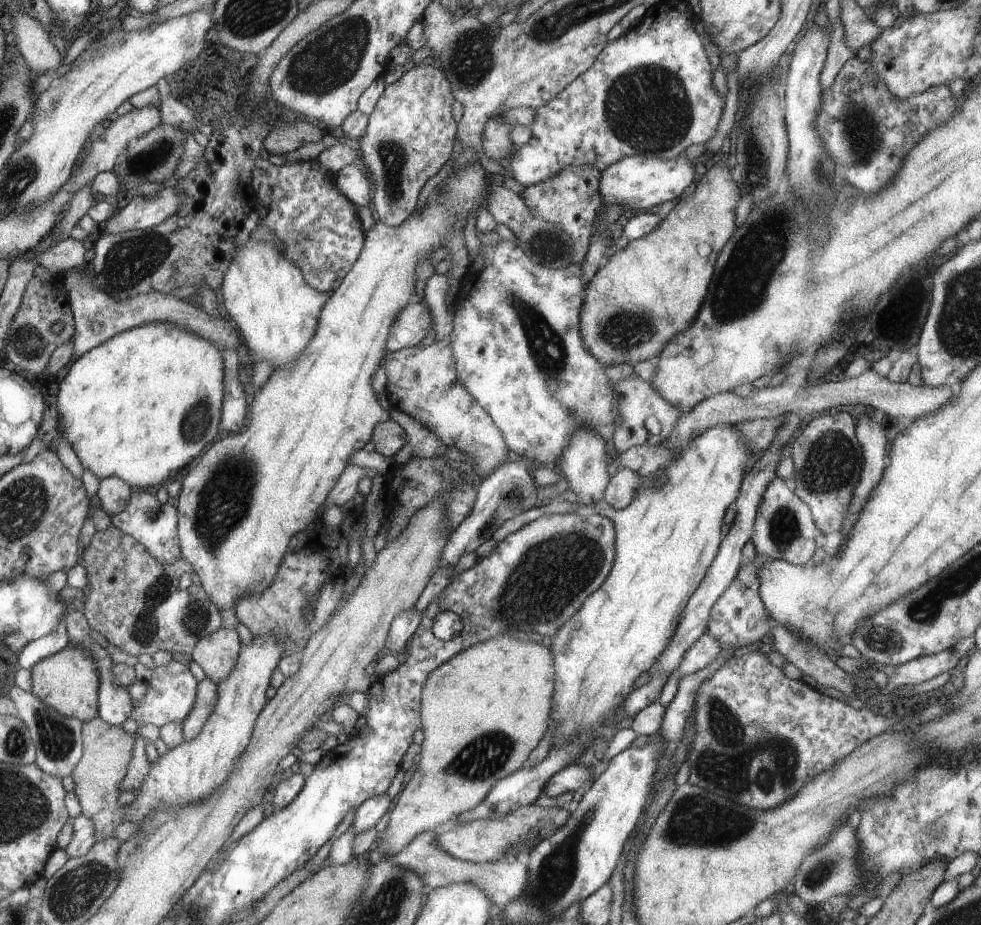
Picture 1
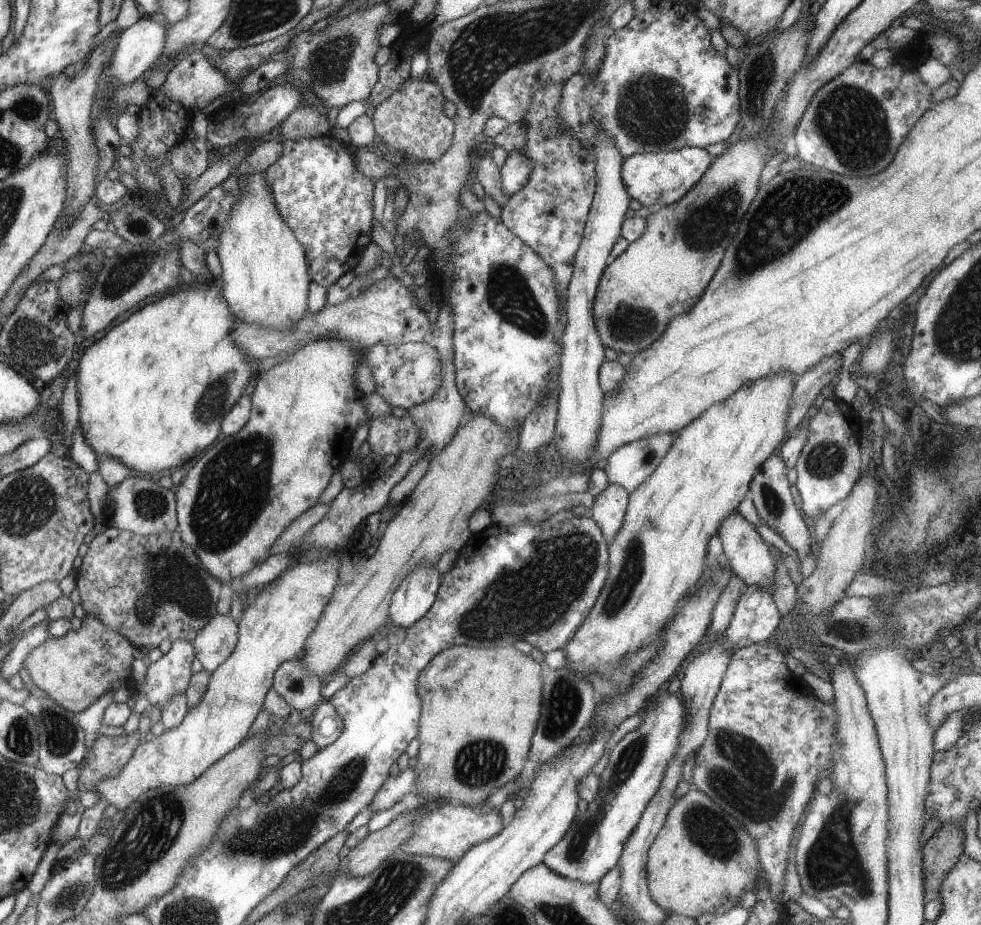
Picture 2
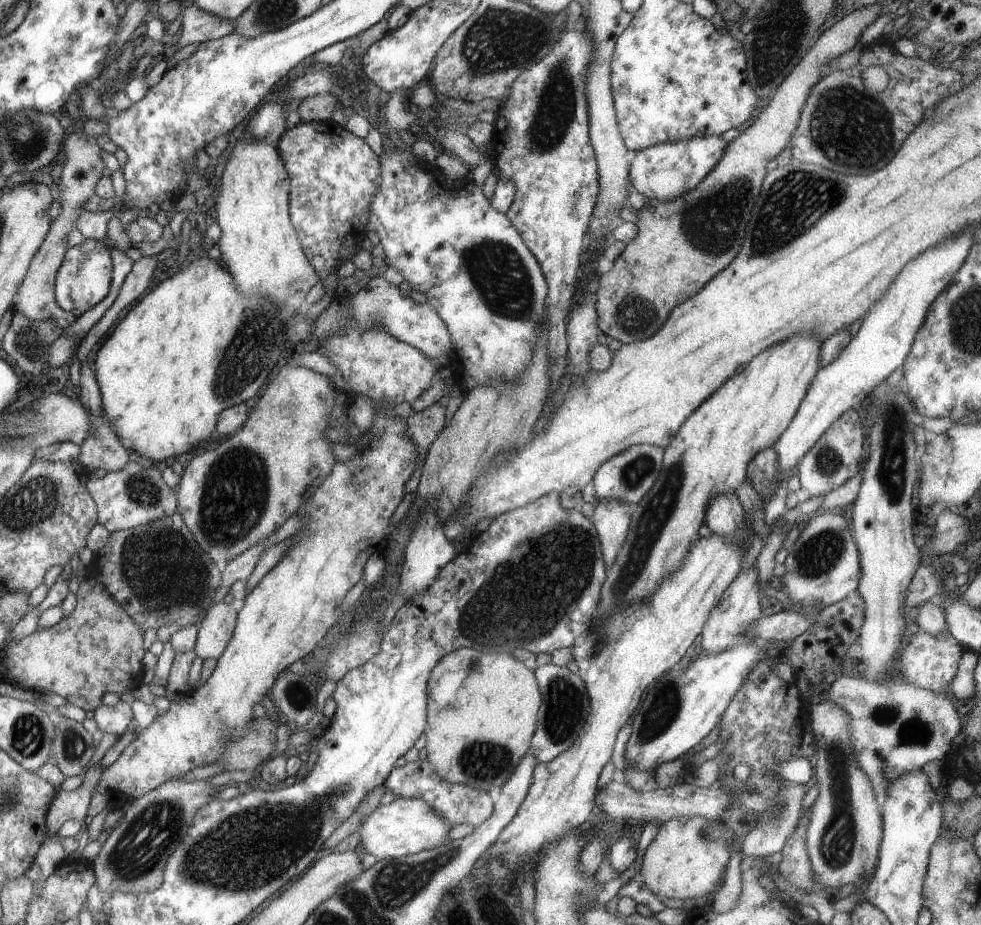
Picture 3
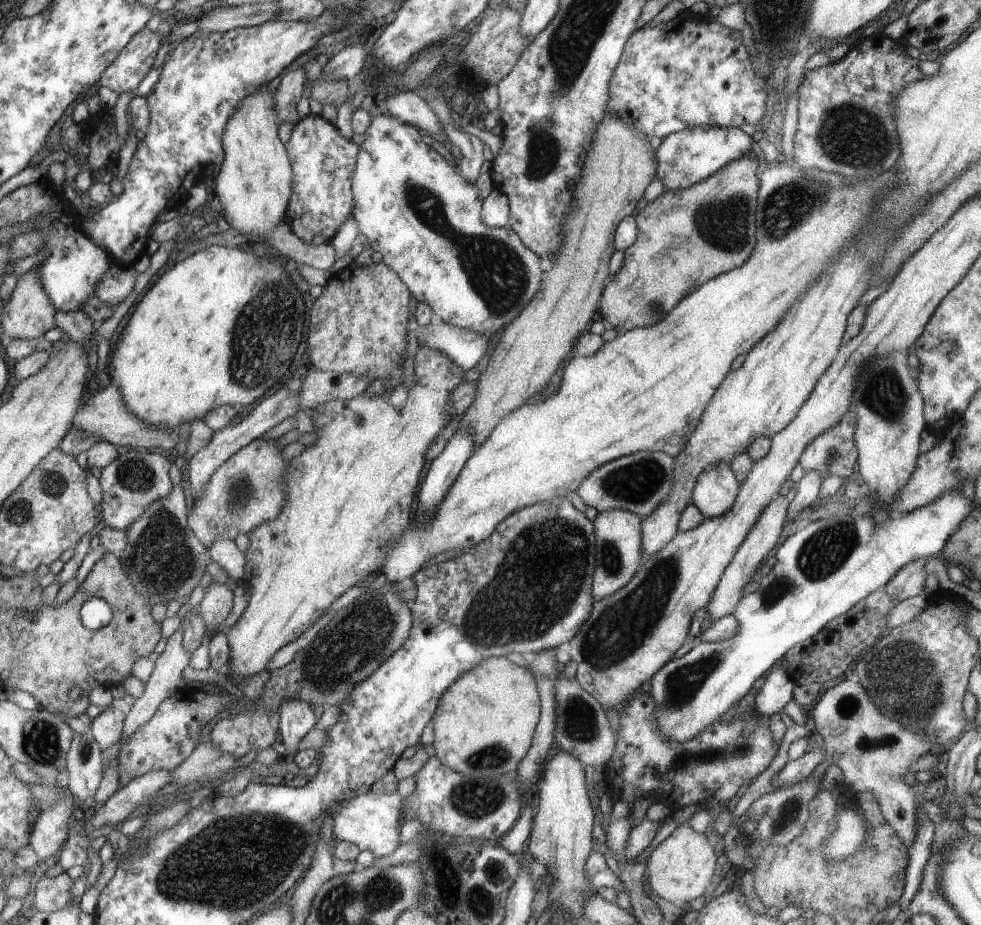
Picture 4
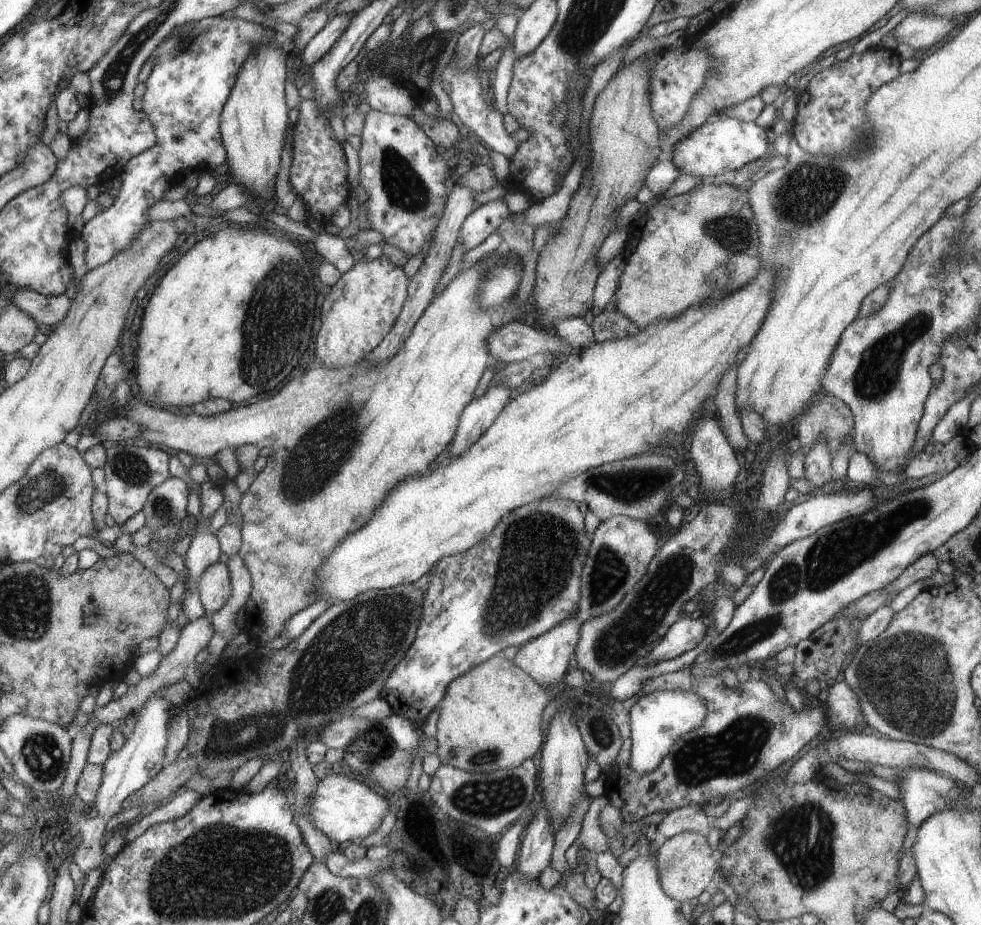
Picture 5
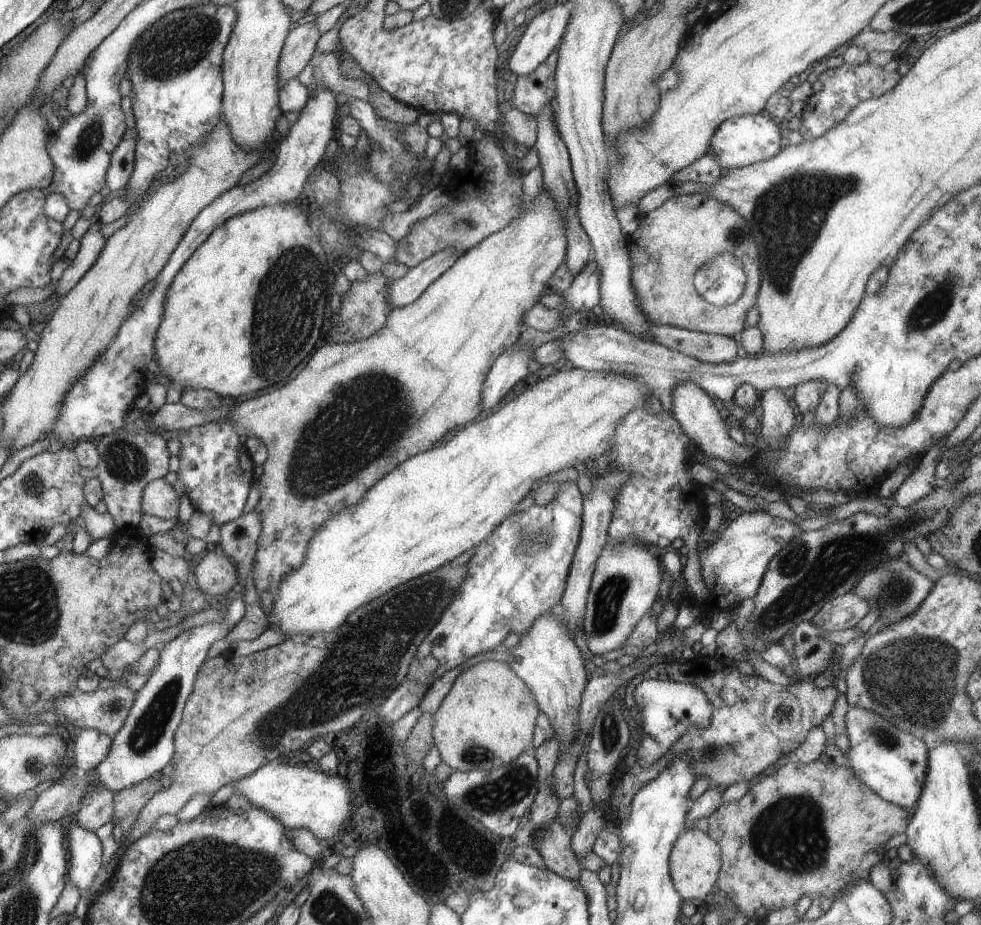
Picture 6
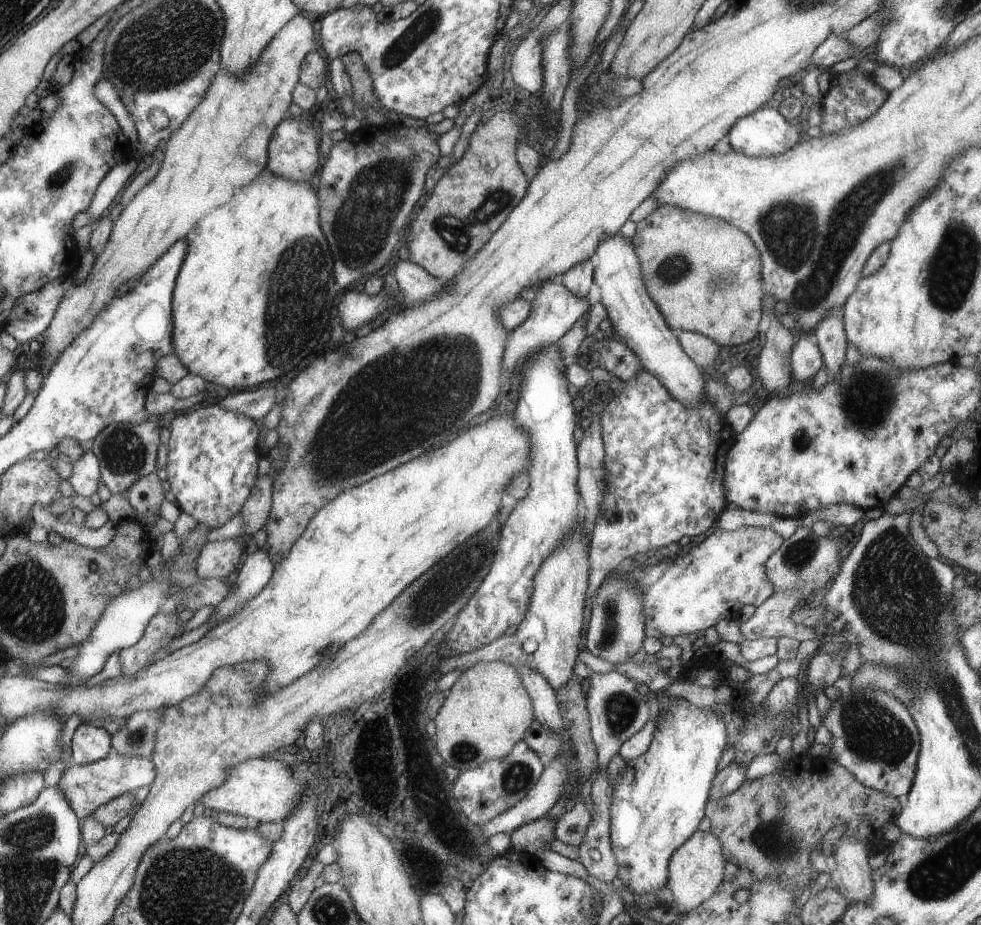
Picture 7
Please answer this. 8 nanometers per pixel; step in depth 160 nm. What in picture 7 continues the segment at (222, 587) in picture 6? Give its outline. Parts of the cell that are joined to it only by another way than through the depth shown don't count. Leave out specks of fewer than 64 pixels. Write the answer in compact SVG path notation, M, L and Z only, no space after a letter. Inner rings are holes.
M224 539L204 545L196 557L199 578L216 579L230 576L242 562L242 544L236 539Z

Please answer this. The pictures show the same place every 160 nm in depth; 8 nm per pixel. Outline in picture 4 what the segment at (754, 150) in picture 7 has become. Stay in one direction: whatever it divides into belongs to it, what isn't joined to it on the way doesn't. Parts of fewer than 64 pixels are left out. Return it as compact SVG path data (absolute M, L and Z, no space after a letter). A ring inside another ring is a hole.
M697 126L693 129L669 134L656 144L655 178L663 183L666 189L680 190L688 188L717 170L725 164L740 158L745 152L756 147L752 136L739 128L719 126Z

